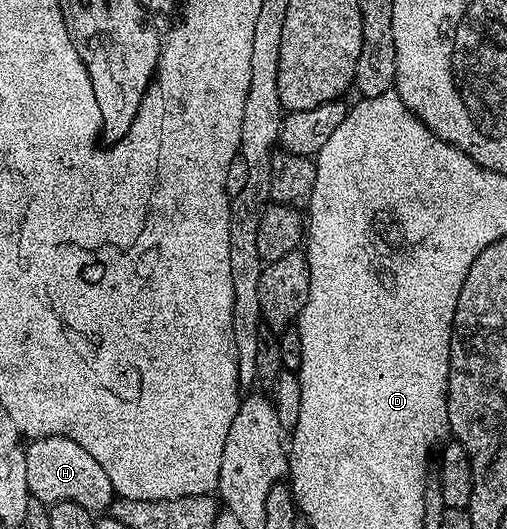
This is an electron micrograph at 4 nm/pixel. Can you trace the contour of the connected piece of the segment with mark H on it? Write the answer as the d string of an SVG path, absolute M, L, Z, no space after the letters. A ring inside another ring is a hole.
M41 435L32 438L26 449L25 478L29 481L32 499L46 505L76 503L92 513L103 513L110 508L111 500L116 498L111 478L77 441L64 435Z

